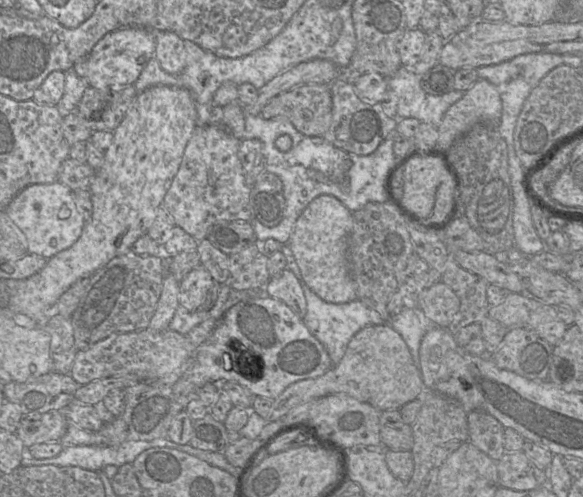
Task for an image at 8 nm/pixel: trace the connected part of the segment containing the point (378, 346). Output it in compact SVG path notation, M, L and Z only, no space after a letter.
M389 324L366 326L351 338L337 365L333 365L319 377L291 384L274 399L267 422L281 419L299 404L333 394L345 394L368 403L379 411L399 410L424 390L420 370L415 366L409 348L400 334Z

